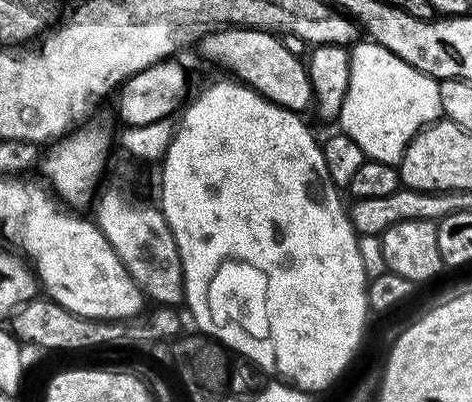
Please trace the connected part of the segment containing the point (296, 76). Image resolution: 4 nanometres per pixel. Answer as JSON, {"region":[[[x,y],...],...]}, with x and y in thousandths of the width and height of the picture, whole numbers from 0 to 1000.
{"region":[[[462,65],[422,97],[422,119],[443,147],[479,167],[492,194],[536,219],[566,251],[610,276],[646,281],[663,266],[663,224],[648,149],[600,112],[593,85],[540,67]]]}

